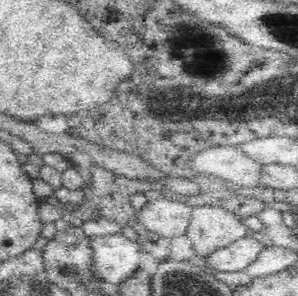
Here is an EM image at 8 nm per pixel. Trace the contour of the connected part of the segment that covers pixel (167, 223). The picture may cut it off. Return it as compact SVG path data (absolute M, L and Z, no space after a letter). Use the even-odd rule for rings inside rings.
M152 199L139 210L137 218L149 232L172 238L186 234L192 218L192 208L176 200Z

